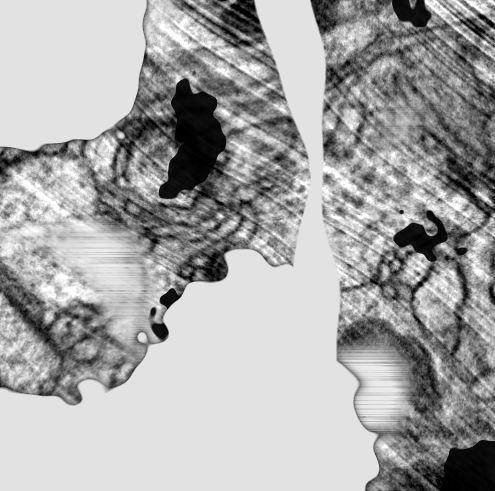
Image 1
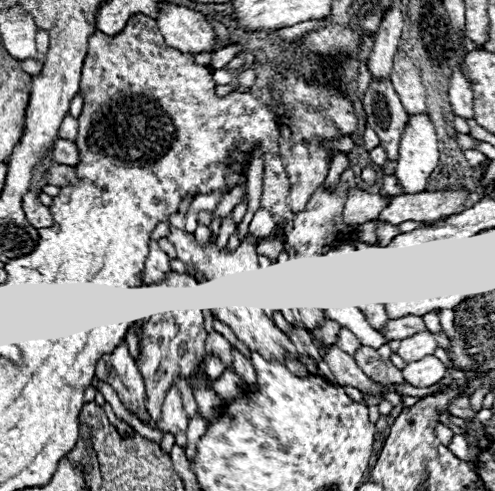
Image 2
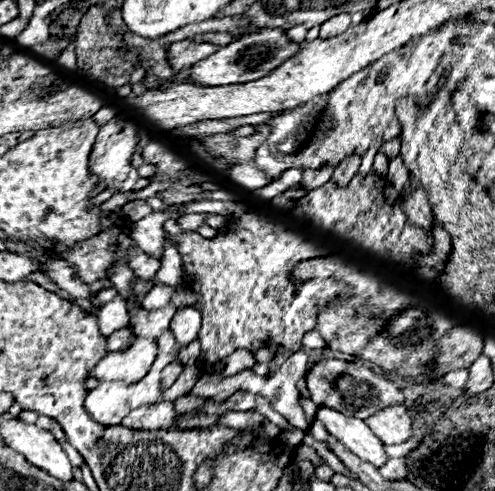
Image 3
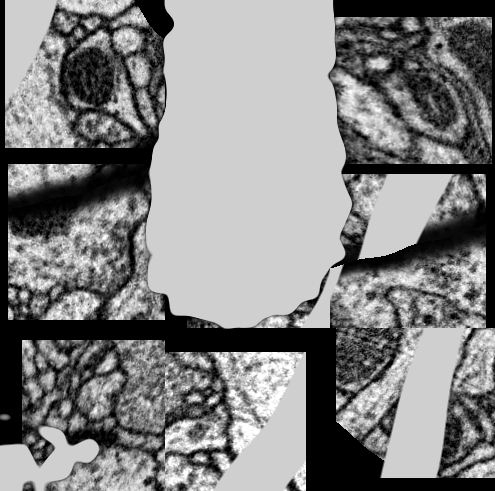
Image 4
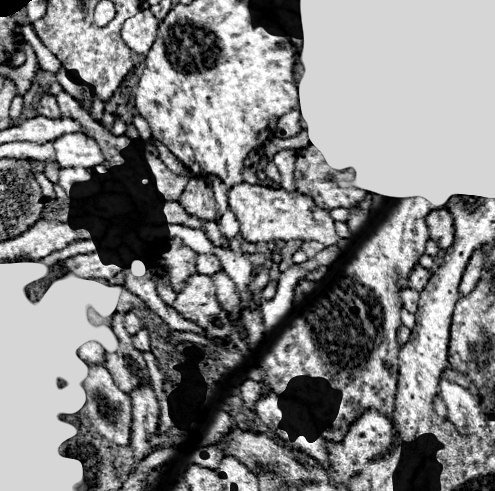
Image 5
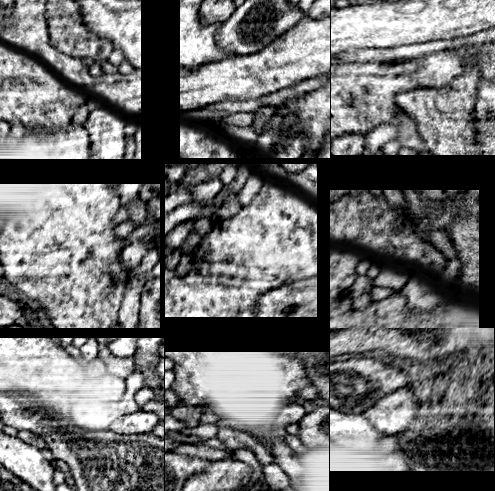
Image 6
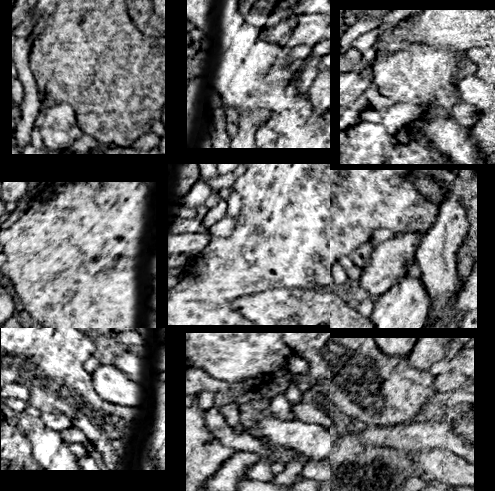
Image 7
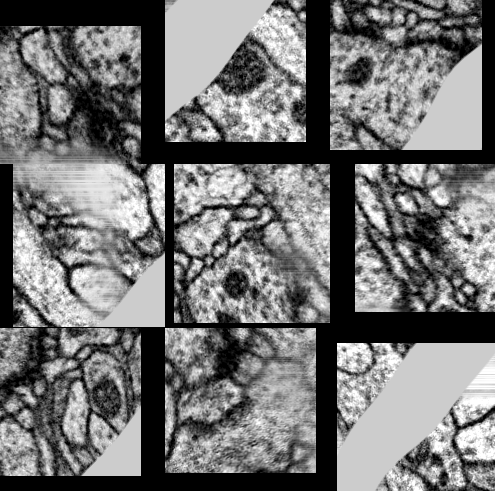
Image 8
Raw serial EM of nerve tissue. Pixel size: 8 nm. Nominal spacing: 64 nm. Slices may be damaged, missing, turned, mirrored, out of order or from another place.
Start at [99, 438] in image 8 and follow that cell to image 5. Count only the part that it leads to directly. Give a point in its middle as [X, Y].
[107, 407]

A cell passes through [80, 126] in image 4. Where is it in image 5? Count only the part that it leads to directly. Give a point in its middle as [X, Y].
[439, 223]

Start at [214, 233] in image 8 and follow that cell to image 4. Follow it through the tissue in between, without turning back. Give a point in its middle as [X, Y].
[188, 437]

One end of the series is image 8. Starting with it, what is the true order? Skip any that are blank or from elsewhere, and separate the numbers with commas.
8, 3, 6, 1, 7, 4, 2, 5

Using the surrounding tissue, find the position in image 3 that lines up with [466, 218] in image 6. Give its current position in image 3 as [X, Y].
[455, 191]

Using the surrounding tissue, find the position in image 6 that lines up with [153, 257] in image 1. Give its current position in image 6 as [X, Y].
[152, 280]

